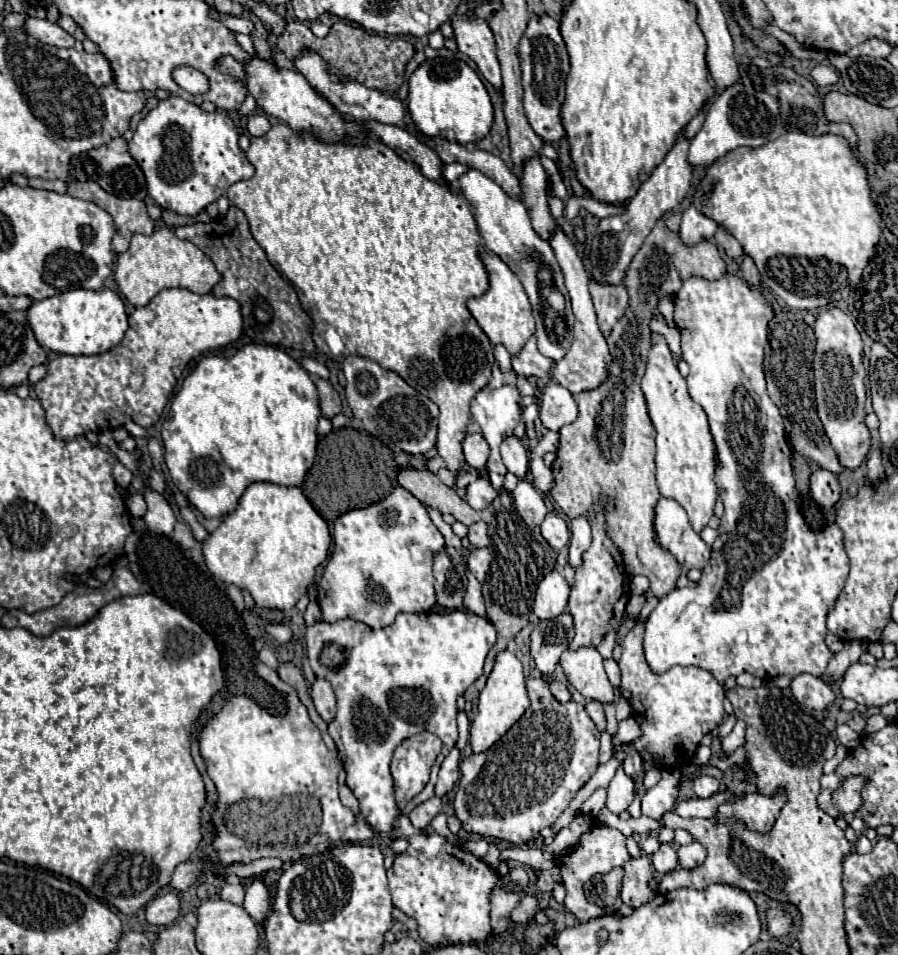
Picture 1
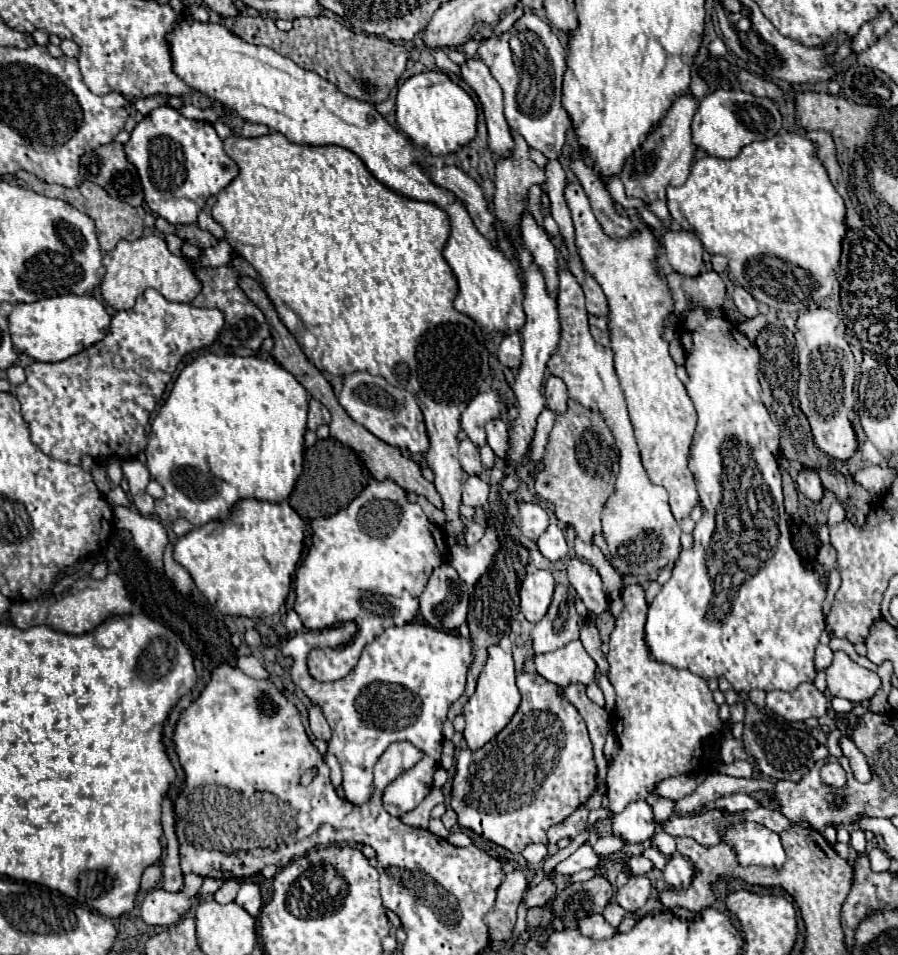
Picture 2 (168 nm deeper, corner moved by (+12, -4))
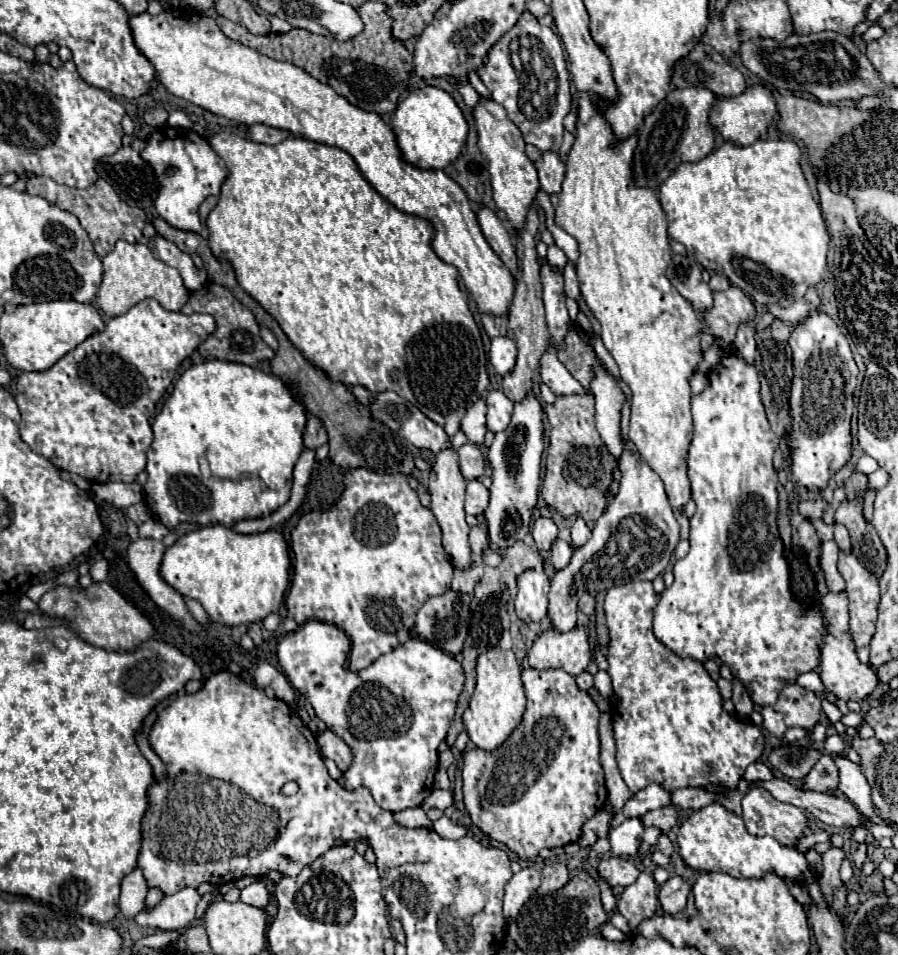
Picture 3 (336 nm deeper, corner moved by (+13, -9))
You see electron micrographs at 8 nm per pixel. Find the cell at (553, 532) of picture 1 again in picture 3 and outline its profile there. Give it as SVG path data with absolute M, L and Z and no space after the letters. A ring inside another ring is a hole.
M558 539L558 541L552 545L552 565L560 571L560 569L564 569L564 567L568 565L570 557L572 557L572 547L570 547L566 541L560 541L560 539Z

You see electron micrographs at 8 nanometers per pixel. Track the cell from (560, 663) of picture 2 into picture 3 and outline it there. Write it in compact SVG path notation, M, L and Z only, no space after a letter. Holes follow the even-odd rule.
M548 625L528 651L530 667L550 669L558 667L570 675L586 671L590 663L590 645L584 629L570 629L566 633Z

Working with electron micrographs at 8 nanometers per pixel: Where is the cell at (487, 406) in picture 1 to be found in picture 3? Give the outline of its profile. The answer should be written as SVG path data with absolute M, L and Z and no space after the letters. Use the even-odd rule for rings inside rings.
M478 399L464 415L462 419L462 431L466 433L470 443L482 445L484 443L484 435L486 435L486 403L482 399Z

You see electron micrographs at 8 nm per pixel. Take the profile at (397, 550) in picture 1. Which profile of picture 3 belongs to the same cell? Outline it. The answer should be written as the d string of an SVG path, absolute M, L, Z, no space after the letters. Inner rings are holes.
M364 467L346 471L340 499L324 511L302 515L290 533L290 545L294 551L294 577L286 595L288 617L298 625L318 619L340 627L352 641L350 671L362 671L380 655L406 643L418 609L426 599L448 591L454 575L454 567L442 547L436 517L420 503L404 473L380 475Z

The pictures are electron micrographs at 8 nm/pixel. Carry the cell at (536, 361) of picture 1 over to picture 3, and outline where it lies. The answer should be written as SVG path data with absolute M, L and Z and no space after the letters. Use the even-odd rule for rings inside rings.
M494 337L492 345L490 345L490 363L494 367L496 373L506 375L508 371L512 371L514 363L516 363L516 345L510 337Z

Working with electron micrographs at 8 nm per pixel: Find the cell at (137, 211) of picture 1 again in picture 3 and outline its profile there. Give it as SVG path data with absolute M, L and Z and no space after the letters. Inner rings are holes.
M30 177L26 181L26 193L40 195L46 201L58 205L60 209L76 215L80 225L86 229L90 241L94 243L98 257L108 255L112 251L112 247L116 245L116 241L120 241L120 239L128 241L128 243L138 243L142 239L142 229L146 225L144 211L138 207L128 207L120 199L120 195L114 191L114 187L104 179L96 181L94 185L90 185L86 189L76 189L76 187L60 185L60 183L52 181L50 177Z

